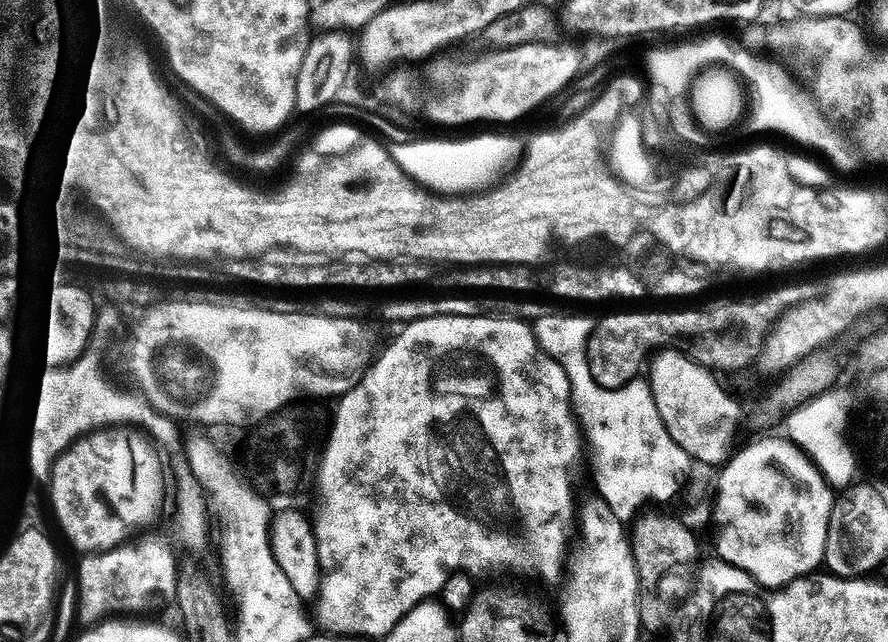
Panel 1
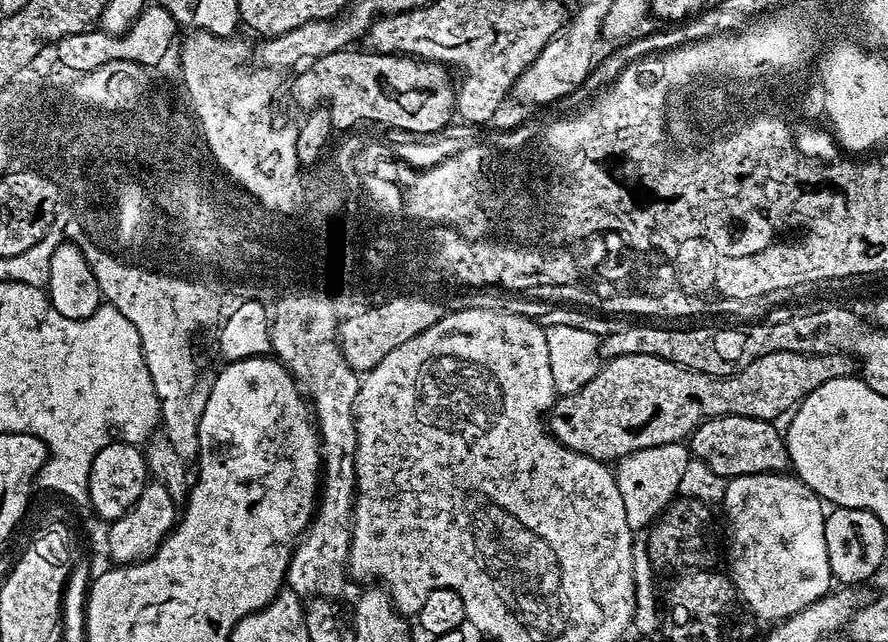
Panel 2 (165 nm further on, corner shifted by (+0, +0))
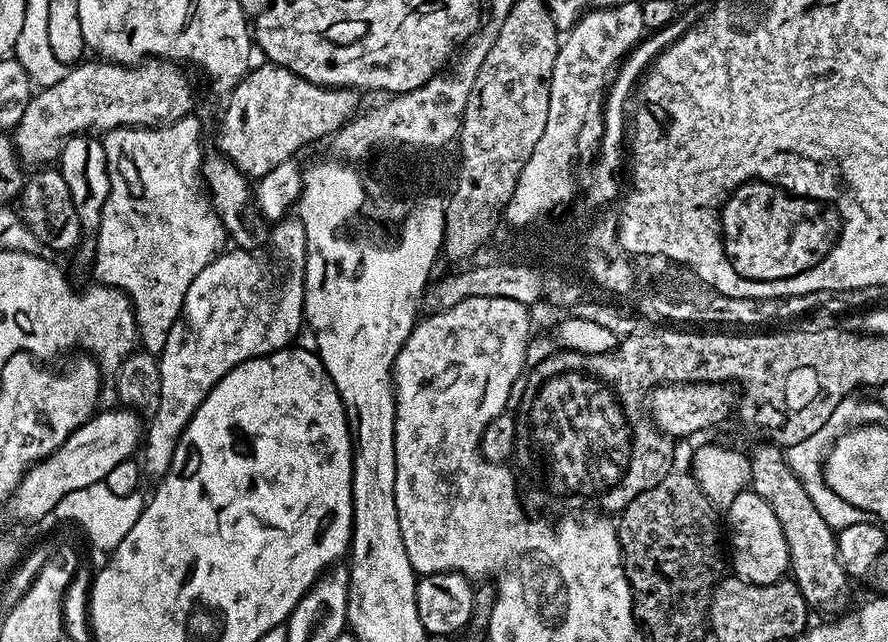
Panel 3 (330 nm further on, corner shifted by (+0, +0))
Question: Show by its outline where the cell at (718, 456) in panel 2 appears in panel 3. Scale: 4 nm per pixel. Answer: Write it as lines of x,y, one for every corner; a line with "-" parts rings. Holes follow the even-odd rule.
760,442
760,445
750,452
750,474
752,475
751,491
757,492
772,507
782,526
782,534
786,534
790,576
802,590
809,609
816,611
817,608
820,612
836,612
832,614
843,613
845,611
844,603
848,600
850,577
840,561
836,545
836,532
826,524
821,514
818,514
814,502
810,500
810,495
806,492
806,487
785,460
785,453
771,442

